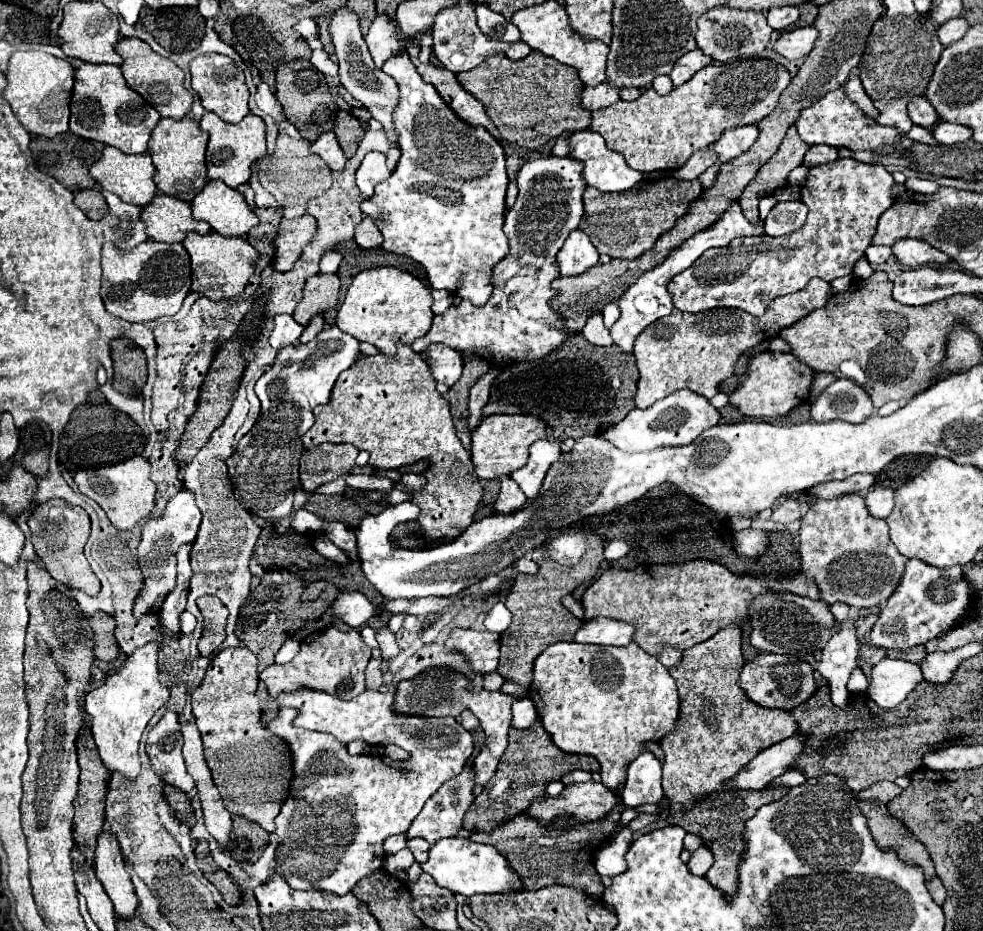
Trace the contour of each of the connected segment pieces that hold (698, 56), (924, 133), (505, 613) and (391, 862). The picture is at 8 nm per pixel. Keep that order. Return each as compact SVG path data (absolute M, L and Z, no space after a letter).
M691 50L691 52L687 52L685 56L681 56L677 62L675 62L675 66L673 66L673 70L671 70L671 80L673 80L673 86L681 86L681 84L685 84L697 70L701 70L701 68L705 68L705 66L709 66L709 64L713 64L713 58L711 56L705 56L701 50Z
M911 126L911 130L905 134L909 140L915 140L915 142L923 142L923 144L937 144L931 136L931 132L927 128L921 128L921 126Z
M496 603L485 616L485 628L489 632L503 634L512 622L512 614L507 610L504 603Z
M406 847L397 854L389 854L383 862L383 868L387 872L395 872L395 870L407 870L413 863L415 858L412 852Z

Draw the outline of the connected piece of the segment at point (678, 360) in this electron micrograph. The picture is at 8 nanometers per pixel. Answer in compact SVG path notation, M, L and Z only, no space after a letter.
M813 278L803 290L775 298L761 318L735 308L715 308L699 314L673 310L669 316L647 326L635 340L633 356L641 374L635 406L649 408L657 400L681 388L699 392L705 398L713 398L721 384L735 374L735 364L741 354L763 340L779 336L781 330L793 326L811 310L825 306L831 294L831 284L823 282L821 278Z

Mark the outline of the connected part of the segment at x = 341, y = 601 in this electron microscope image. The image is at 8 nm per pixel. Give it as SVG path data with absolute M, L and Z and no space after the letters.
M339 590L339 594L335 596L335 600L331 602L331 606L327 606L327 608L331 608L331 612L333 612L335 618L343 620L343 622L349 624L351 628L363 626L371 616L377 614L377 608L375 608L375 606L361 594L361 592L357 592L357 590Z

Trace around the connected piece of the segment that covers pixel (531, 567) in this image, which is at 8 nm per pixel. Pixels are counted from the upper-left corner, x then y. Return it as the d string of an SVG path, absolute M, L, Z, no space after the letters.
M519 558L515 564L515 572L511 574L511 578L515 578L517 574L535 574L537 572L537 564L529 558Z

